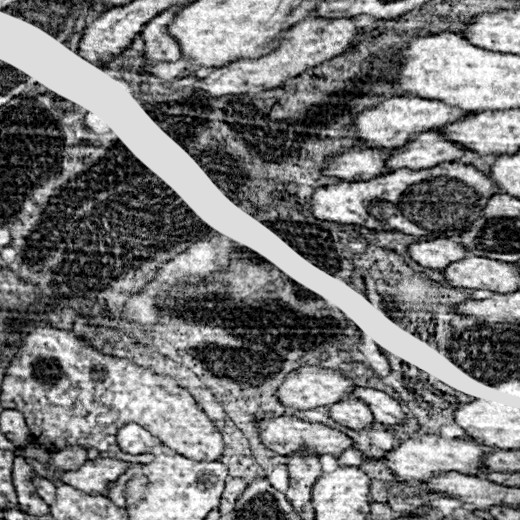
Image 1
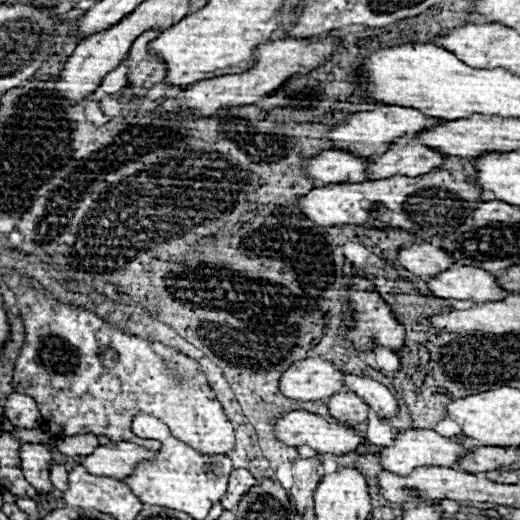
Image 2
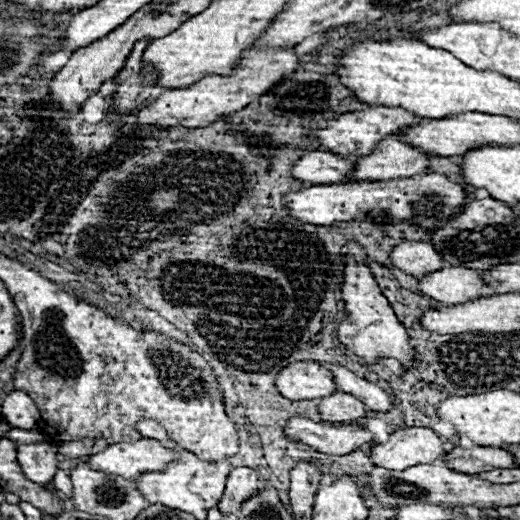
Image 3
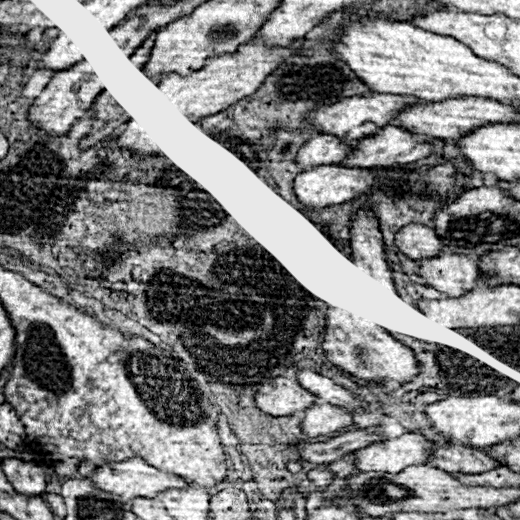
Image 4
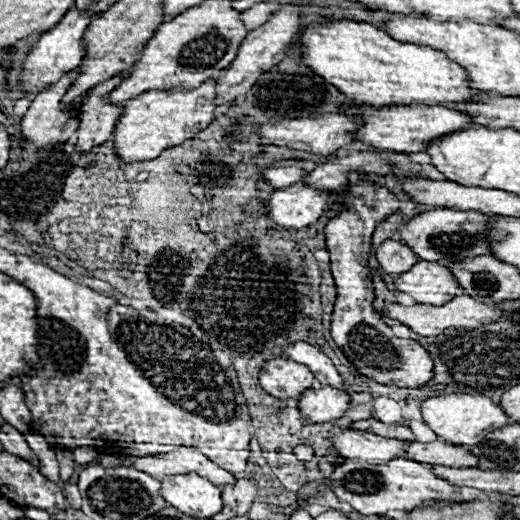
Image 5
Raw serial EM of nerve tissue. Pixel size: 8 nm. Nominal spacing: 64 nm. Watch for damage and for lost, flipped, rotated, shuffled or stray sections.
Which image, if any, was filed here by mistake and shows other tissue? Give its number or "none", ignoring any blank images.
none

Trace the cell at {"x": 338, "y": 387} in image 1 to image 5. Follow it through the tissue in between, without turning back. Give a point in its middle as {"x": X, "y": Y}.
{"x": 283, "y": 378}

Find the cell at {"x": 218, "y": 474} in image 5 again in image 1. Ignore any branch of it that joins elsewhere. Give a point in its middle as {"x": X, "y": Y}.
{"x": 95, "y": 476}

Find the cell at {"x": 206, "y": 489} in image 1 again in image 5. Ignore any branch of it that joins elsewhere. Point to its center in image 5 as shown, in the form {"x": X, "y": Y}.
{"x": 192, "y": 495}

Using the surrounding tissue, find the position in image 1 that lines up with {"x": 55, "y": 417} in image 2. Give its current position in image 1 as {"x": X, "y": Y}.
{"x": 45, "y": 433}

